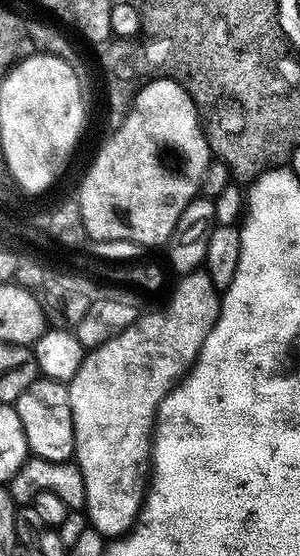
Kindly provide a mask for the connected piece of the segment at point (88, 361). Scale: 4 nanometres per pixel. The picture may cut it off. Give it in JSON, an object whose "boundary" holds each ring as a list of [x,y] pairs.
{"boundary":[[[199,268],[193,270],[190,274],[181,275],[177,281],[178,283],[175,284],[174,291],[171,292],[170,299],[167,300],[166,307],[163,310],[154,310],[151,314],[143,313],[134,321],[134,325],[128,327],[124,332],[120,332],[120,336],[108,340],[108,344],[100,344],[94,350],[89,351],[84,361],[80,364],[80,372],[76,372],[76,376],[68,383],[70,387],[70,403],[72,404],[72,424],[74,425],[73,461],[78,465],[80,472],[84,476],[84,496],[86,497],[84,513],[89,525],[96,532],[100,532],[102,537],[107,540],[117,540],[134,529],[134,523],[138,521],[138,514],[142,510],[142,502],[146,499],[148,479],[152,469],[152,431],[158,416],[158,409],[162,401],[185,378],[194,361],[198,359],[200,348],[204,344],[204,340],[208,340],[208,332],[212,332],[212,328],[218,319],[220,291],[214,287],[205,269]]]}

